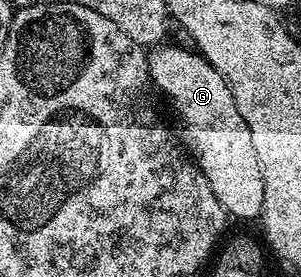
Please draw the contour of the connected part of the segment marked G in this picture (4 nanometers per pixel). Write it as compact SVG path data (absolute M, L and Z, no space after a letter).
M155 47L149 53L150 83L170 99L186 131L185 143L222 207L231 217L257 221L264 206L264 178L252 146L248 122L240 118L240 110L236 110L236 98L232 98L228 82L193 47L166 47Z

